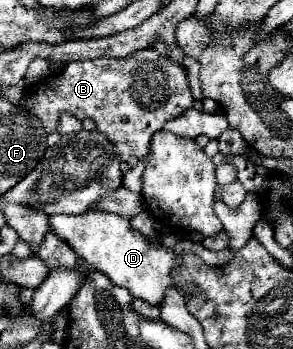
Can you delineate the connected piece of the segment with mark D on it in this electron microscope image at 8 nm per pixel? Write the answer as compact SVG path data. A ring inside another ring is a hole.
M88 209L80 215L50 215L48 223L50 231L66 241L80 259L90 263L90 267L108 275L116 285L126 287L134 297L140 297L142 301L150 301L154 305L162 303L164 289L172 285L170 269L174 269L178 263L178 255L164 247L152 247L140 231L130 227L126 217Z

